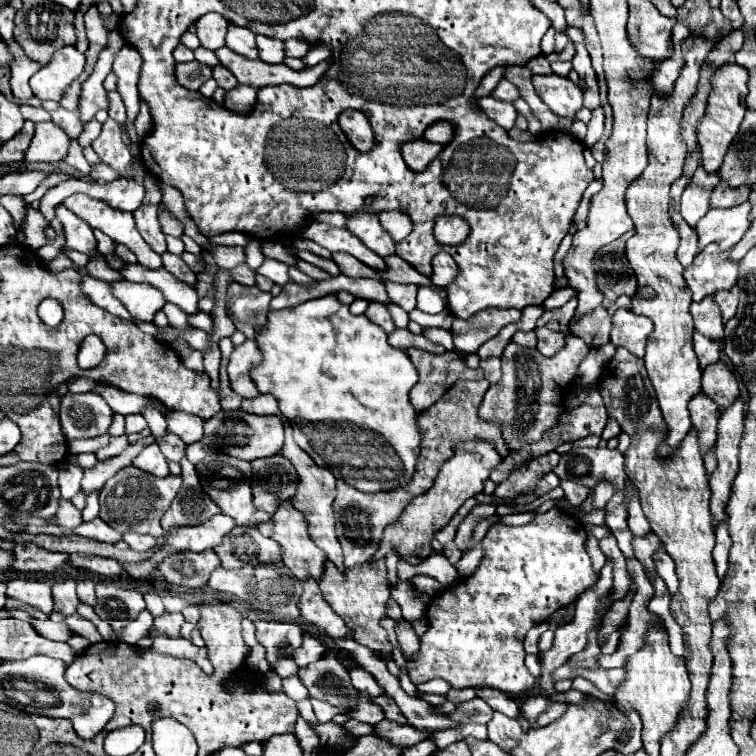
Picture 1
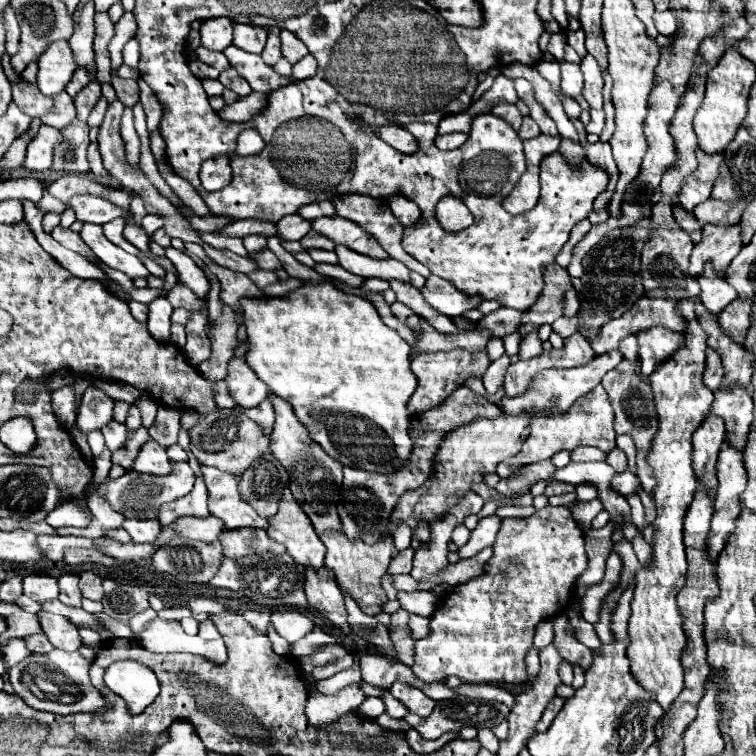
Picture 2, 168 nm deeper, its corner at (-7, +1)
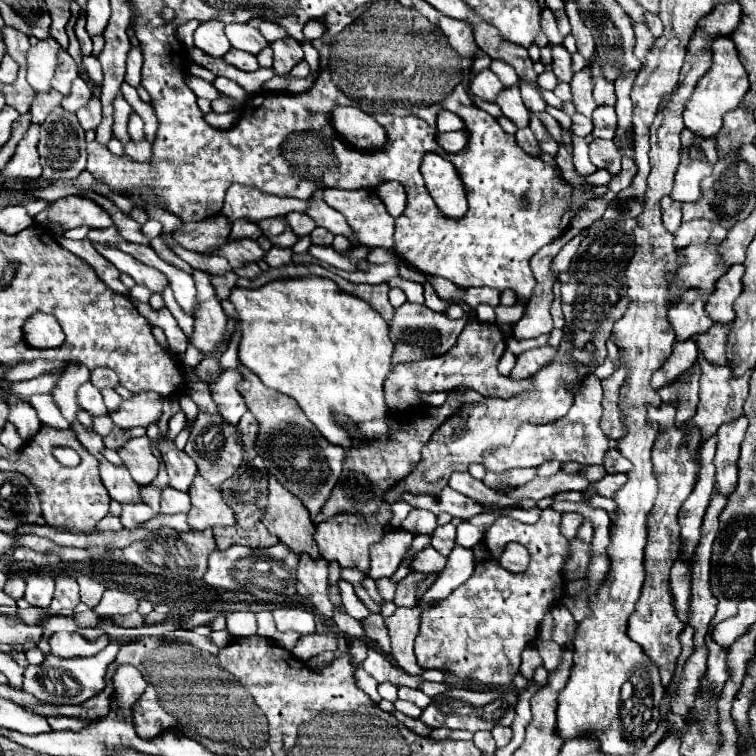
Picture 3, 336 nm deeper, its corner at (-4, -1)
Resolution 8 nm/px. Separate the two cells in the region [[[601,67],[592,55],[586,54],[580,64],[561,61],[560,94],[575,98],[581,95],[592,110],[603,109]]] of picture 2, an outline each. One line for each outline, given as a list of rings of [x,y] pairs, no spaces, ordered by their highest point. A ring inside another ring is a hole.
[[[589,54],[581,58],[579,65],[584,79],[584,88],[582,88],[581,96],[588,101],[587,103],[590,105],[590,109],[602,110],[604,79],[601,73],[601,67],[596,62],[596,59]]]
[[[561,61],[560,94],[575,98],[582,94],[582,88],[584,88],[584,79],[580,65]]]

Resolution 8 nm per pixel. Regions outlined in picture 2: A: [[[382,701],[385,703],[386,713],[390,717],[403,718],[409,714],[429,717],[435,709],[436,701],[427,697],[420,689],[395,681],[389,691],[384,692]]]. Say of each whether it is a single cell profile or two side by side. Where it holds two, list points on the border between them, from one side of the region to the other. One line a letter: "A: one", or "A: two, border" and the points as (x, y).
A: two, border (387, 691), (397, 698), (409, 713)

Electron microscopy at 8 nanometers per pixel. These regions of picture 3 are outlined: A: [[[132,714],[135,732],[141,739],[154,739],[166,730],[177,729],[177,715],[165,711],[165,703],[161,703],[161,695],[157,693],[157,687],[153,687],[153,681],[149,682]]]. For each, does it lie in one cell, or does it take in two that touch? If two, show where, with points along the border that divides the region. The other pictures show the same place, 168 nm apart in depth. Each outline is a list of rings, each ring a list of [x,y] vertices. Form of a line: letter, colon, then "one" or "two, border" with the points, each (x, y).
A: one

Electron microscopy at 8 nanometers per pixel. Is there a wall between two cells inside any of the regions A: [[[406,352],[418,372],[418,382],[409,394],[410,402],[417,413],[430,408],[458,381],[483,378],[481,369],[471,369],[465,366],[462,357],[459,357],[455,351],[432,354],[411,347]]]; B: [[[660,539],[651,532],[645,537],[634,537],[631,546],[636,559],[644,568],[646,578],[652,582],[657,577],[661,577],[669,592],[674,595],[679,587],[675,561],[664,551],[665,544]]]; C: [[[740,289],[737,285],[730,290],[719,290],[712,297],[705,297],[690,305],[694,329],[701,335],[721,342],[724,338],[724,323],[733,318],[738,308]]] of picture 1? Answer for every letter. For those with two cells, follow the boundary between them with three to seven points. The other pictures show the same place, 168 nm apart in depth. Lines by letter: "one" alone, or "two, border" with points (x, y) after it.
A: one
B: two, border (663, 551), (657, 550), (652, 554), (656, 568), (655, 571), (658, 576)
C: two, border (712, 296), (718, 305), (723, 323)

